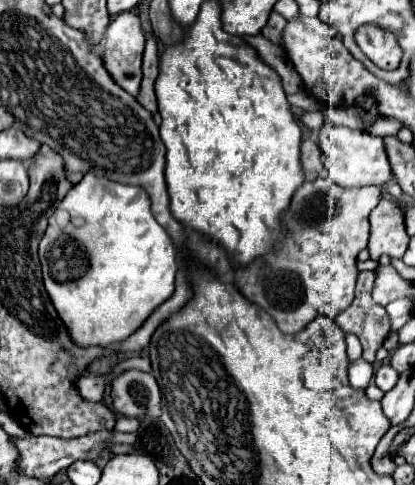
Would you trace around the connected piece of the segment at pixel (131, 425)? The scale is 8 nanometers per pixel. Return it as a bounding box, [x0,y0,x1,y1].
[116,417,140,433]

